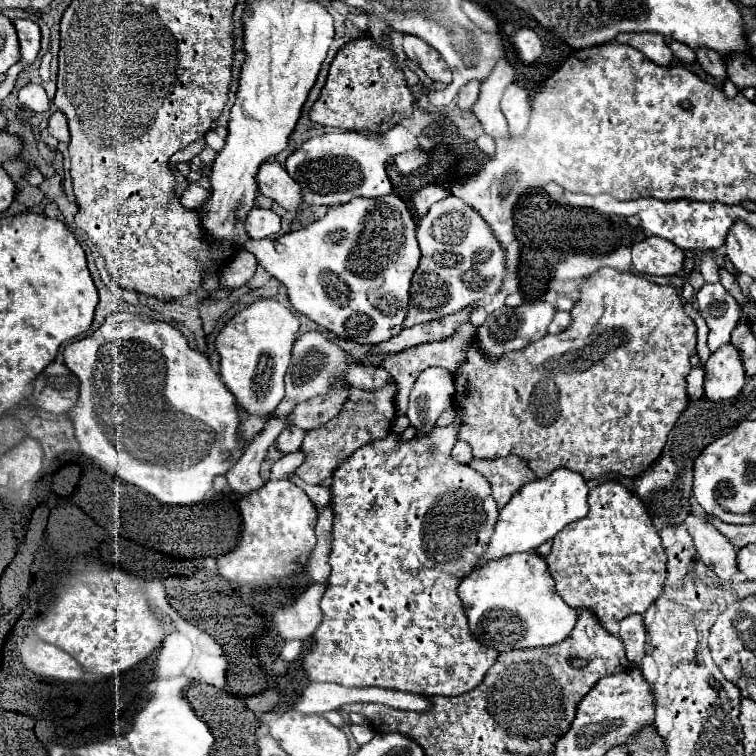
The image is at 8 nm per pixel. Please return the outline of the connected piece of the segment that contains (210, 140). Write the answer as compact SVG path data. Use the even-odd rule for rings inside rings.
M216 127L216 129L208 131L208 133L204 135L204 141L206 141L206 145L212 147L214 151L222 151L222 147L224 147L224 143L226 143L226 129L224 129L224 127Z

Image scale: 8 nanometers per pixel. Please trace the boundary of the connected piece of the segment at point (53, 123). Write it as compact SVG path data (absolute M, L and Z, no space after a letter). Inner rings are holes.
M56 111L56 113L52 113L50 115L50 119L48 119L48 131L52 133L52 137L56 137L58 141L70 141L70 133L68 133L68 123L66 123L66 117L60 113L60 111Z

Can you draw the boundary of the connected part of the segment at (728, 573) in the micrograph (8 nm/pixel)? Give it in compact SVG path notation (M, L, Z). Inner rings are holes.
M692 517L686 519L688 531L694 537L696 551L704 565L708 565L722 581L732 581L738 573L736 567L736 553L738 549L730 545L730 541L718 533L710 523L706 523L704 517Z

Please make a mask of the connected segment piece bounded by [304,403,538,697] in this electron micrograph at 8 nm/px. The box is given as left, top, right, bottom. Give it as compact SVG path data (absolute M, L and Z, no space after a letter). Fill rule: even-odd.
M456 403L452 405L454 409L454 421L446 427L436 427L434 431L430 431L428 435L422 437L414 437L410 441L400 441L400 433L388 431L388 435L384 439L376 439L372 443L366 443L360 447L360 451L354 451L350 457L346 457L340 467L336 467L332 471L332 485L330 485L330 507L334 511L334 523L332 523L332 551L330 551L330 577L326 583L326 593L320 601L320 607L324 611L324 619L320 623L320 627L314 633L314 647L306 653L304 657L304 669L308 673L308 677L312 681L328 681L328 683L338 683L338 685L346 685L346 687L384 687L384 689L400 689L400 691L408 691L408 693L418 693L424 697L432 697L432 695L460 695L466 693L470 689L474 689L486 675L486 671L492 667L494 659L498 657L496 651L490 651L486 647L480 647L480 643L476 643L472 639L472 633L468 631L468 619L464 619L464 607L456 595L456 587L460 585L462 577L472 569L472 563L476 563L476 559L482 555L482 547L484 543L488 543L488 535L492 535L492 527L496 523L498 517L498 507L502 509L512 495L526 483L536 481L536 473L528 467L528 463L518 457L518 455L508 455L508 457L494 457L494 459L480 459L480 457L472 457L472 463L462 465L456 463L450 455L458 431L460 431L460 419L464 419L462 409L456 407Z

